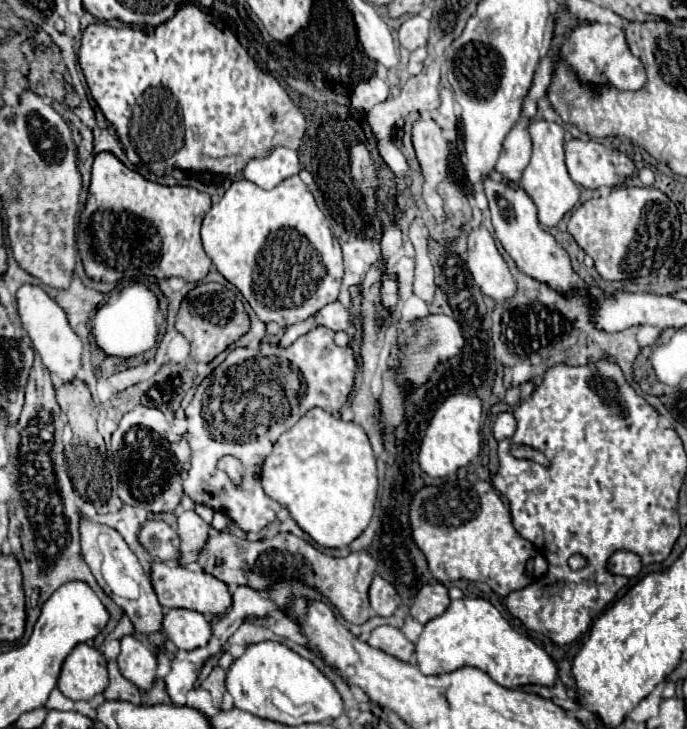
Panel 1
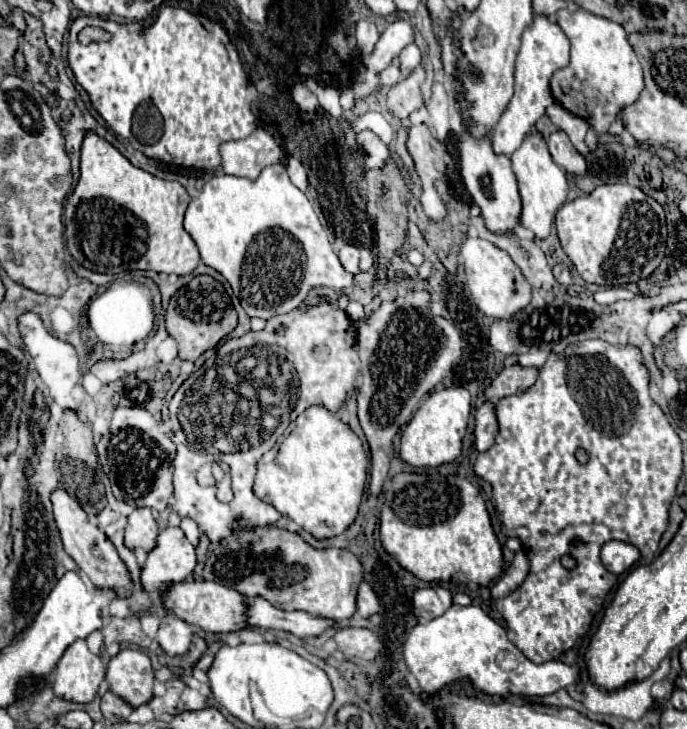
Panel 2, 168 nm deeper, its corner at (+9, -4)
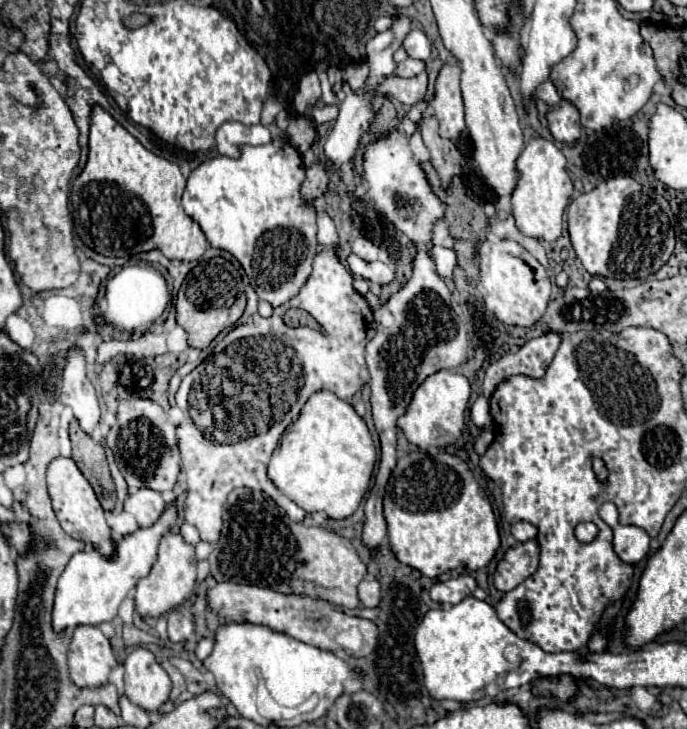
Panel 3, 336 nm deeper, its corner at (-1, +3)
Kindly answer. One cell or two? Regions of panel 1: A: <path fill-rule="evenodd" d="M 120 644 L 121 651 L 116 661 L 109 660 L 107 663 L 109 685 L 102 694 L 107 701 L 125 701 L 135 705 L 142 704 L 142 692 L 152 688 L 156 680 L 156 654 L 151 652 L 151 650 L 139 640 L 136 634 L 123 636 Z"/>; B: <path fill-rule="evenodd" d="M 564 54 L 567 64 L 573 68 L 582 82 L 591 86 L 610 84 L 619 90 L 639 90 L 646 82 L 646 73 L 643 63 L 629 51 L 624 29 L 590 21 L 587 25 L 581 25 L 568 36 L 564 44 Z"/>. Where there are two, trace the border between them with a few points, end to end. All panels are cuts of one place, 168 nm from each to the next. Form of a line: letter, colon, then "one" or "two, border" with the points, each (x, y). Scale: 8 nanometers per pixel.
A: two, border (116, 660), (118, 669), (142, 691)
B: one

